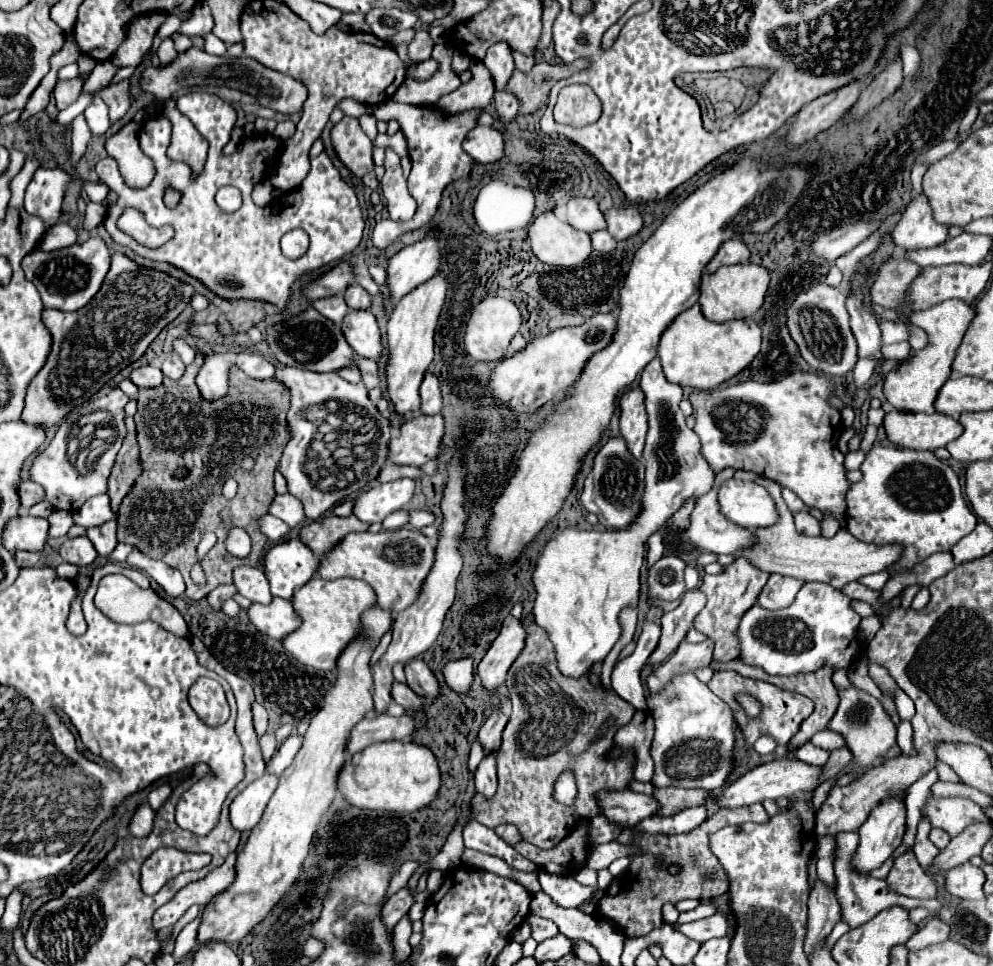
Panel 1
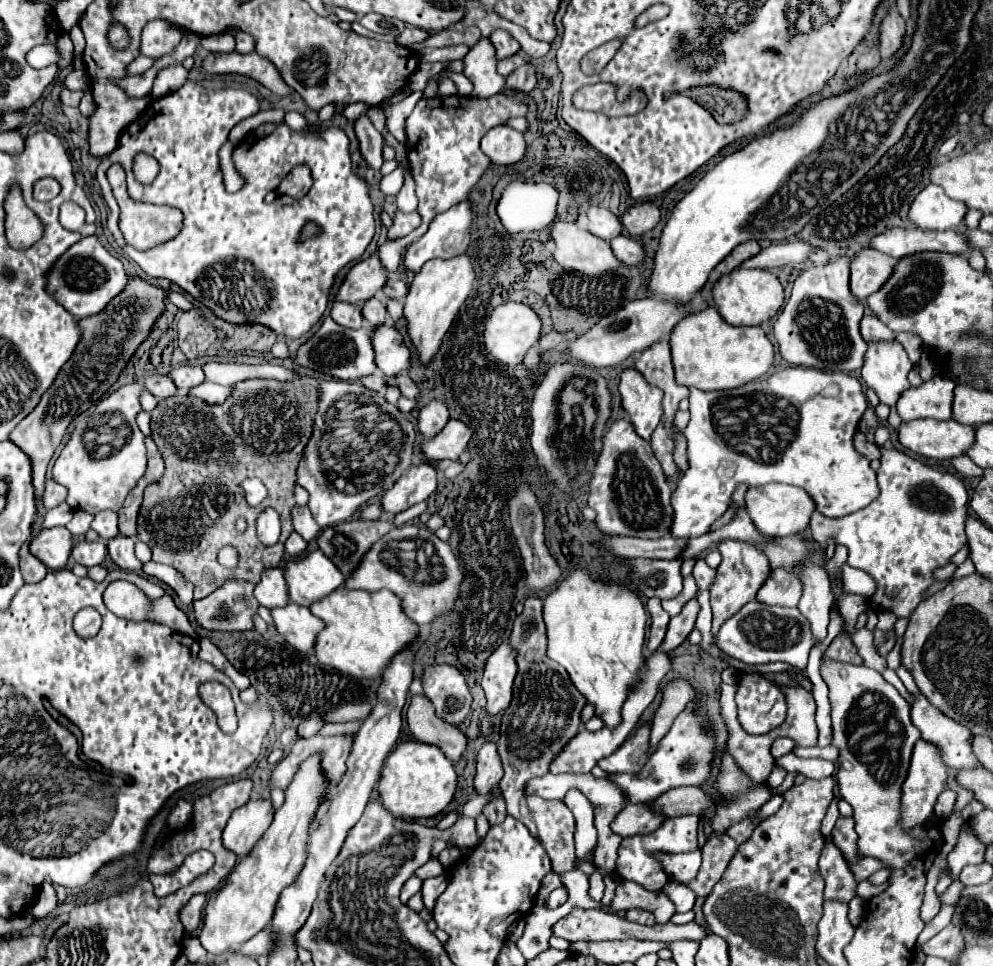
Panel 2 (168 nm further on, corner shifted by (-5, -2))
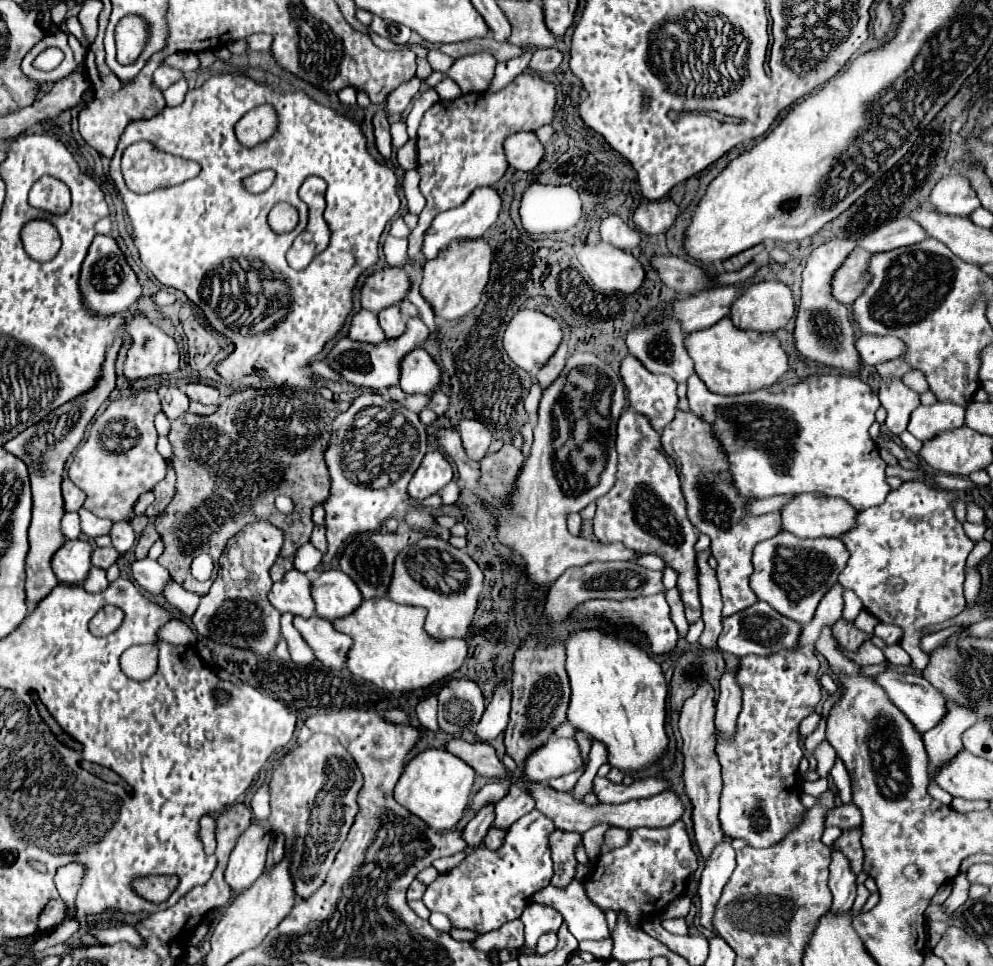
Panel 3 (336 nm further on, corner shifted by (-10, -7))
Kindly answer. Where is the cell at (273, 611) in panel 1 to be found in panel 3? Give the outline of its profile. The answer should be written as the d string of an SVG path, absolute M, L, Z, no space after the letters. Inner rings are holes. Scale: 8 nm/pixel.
M294 617L294 627L300 631L302 639L308 643L308 647L314 651L316 659L324 663L326 667L340 669L344 665L348 647L352 645L350 637L344 633L338 633L330 621L322 617Z

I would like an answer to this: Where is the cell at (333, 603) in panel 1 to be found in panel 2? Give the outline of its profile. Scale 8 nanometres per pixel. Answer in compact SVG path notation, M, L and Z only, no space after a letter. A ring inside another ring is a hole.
M339 588L331 596L313 604L311 612L327 622L325 630L317 636L317 660L355 678L383 678L383 670L399 652L421 642L419 626L405 616L401 598L389 590L367 592Z

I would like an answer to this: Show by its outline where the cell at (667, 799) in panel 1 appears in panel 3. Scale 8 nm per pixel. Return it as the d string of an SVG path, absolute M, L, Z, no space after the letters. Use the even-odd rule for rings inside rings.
M610 827L610 829L606 831L606 837L604 837L602 853L608 853L608 851L612 851L612 849L618 849L618 847L624 847L628 841L630 841L630 833L628 833L626 829Z

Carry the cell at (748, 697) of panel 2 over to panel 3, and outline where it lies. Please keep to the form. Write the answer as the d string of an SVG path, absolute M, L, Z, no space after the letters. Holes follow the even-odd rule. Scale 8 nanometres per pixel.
M836 583L820 601L814 619L804 627L800 647L794 653L774 653L772 657L742 657L740 671L736 673L738 687L742 689L742 711L736 725L736 737L730 743L716 743L716 753L722 765L722 781L724 789L720 795L720 823L722 831L732 839L746 839L750 847L770 847L778 843L794 825L798 825L802 813L806 811L800 801L794 773L798 771L800 759L804 757L798 745L798 725L804 717L808 717L818 701L820 701L820 685L818 685L818 669L820 661L814 655L814 641L822 625L834 625L842 617L844 587Z

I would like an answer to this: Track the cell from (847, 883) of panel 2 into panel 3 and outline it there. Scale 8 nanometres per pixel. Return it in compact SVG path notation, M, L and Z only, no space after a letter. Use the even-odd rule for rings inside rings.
M860 829L854 831L844 831L836 843L832 845L836 851L840 851L842 855L846 855L846 859L850 861L850 869L852 873L860 873L862 871L862 847L860 847Z

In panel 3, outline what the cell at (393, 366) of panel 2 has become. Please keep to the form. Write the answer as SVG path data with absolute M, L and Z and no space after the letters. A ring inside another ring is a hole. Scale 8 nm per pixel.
M416 347L400 361L400 389L404 393L432 393L440 383L440 369L432 357Z

